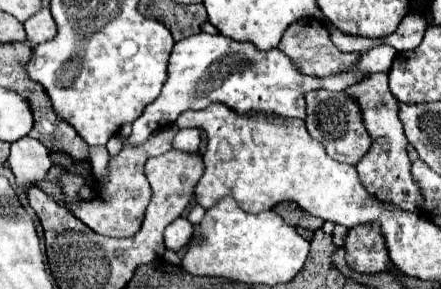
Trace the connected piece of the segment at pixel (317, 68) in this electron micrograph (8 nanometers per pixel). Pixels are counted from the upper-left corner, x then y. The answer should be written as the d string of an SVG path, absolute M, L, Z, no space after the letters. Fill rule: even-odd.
M296 21L292 23L290 27L286 27L284 35L282 35L282 41L280 41L280 51L284 51L300 69L302 73L306 75L312 75L312 77L326 77L326 75L334 75L338 71L344 71L346 67L350 67L358 57L358 53L342 53L330 39L330 33L326 27L322 27L320 21L316 23L304 23L302 21Z

